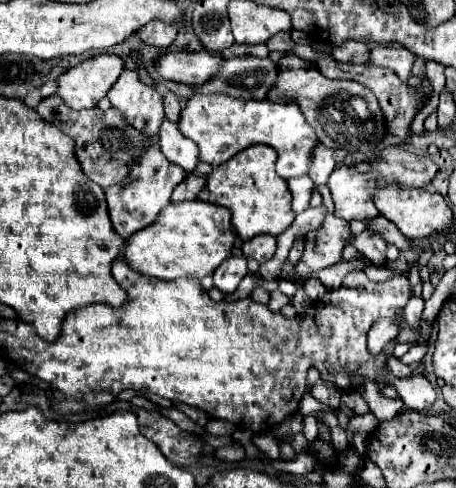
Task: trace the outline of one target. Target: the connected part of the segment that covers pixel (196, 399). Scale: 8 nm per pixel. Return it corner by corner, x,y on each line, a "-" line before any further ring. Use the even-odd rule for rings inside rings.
117,257
113,261
113,275
115,281
127,291
127,301
119,307
105,303
90,304
67,313
61,323
61,333
53,343
39,339
35,329
31,329
27,323
21,323
21,367
23,371
29,371
31,375
55,385
67,395
65,403
50,404
52,409
61,413
83,411
79,399
85,399
89,407
105,405
111,403
121,389
133,389
185,403
205,411
209,417
225,419
251,431
271,429
287,415
297,411
309,367
317,367
321,371
321,379
337,383
337,387
343,389
375,379
381,369
385,369
387,357
393,349
385,349
381,355
373,357
367,351
367,331
377,319
391,319
399,315
413,295
405,275
375,283
367,279
365,271
351,271
343,279
343,285
315,301
305,317
285,319
281,313
271,313
267,305
255,303
249,297
233,303
215,303
209,299
199,281
187,281
187,277
179,281
145,277
133,271
125,257
-
267,379
271,379
273,393
265,397
257,393
257,387
261,387

